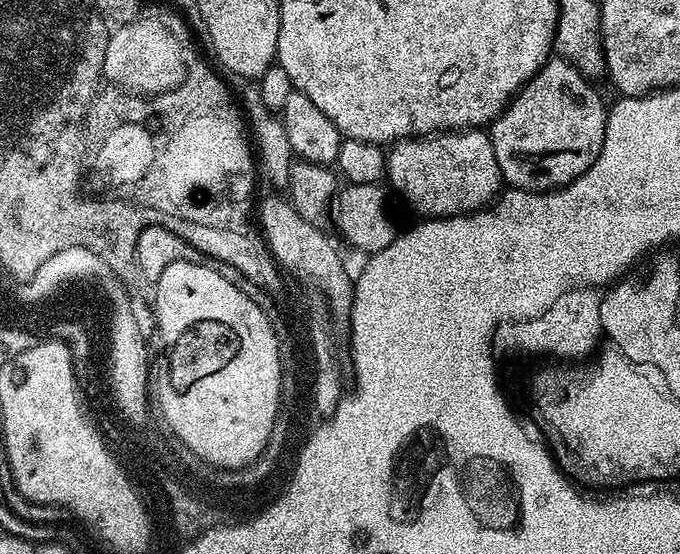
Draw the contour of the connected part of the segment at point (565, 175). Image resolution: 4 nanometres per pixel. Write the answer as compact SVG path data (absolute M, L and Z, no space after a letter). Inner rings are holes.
M553 55L545 60L524 87L512 97L507 108L492 121L487 129L494 146L494 158L498 158L498 170L505 185L525 188L531 192L550 192L562 188L571 180L577 180L598 158L602 150L602 138L606 134L608 108L596 93L591 79L580 73L569 60Z

